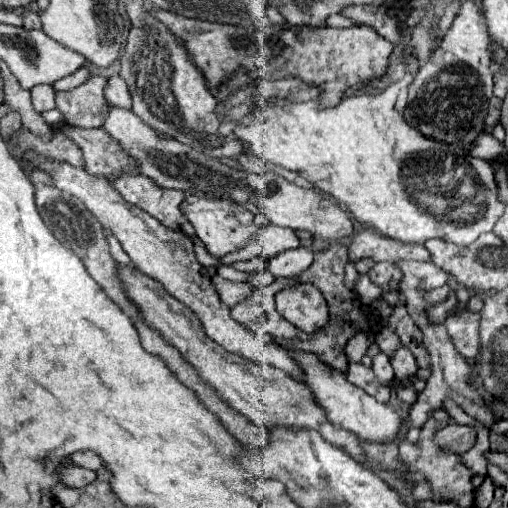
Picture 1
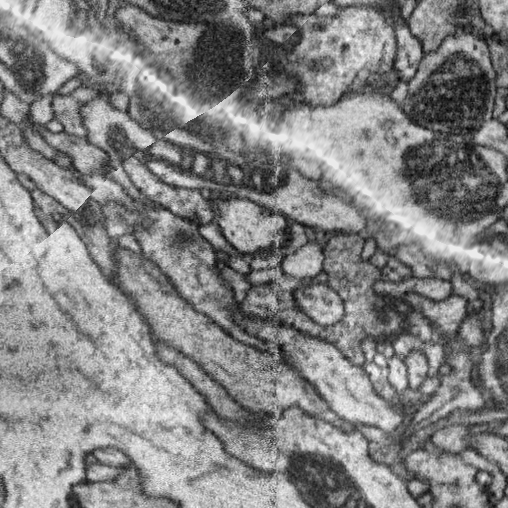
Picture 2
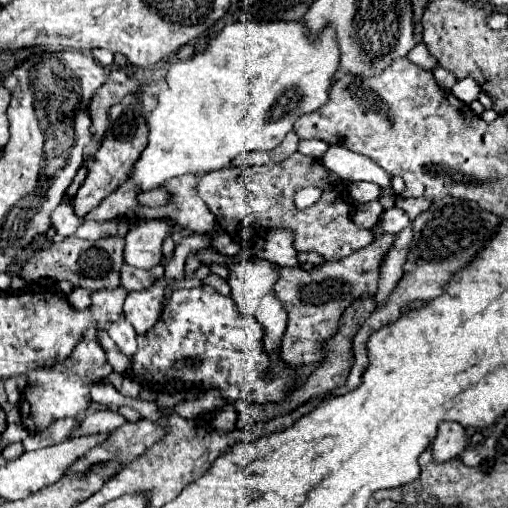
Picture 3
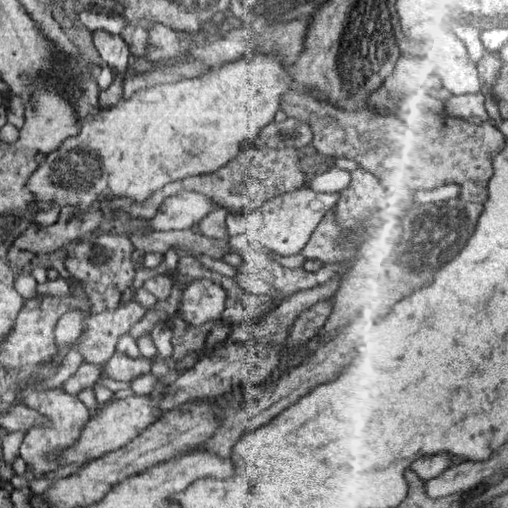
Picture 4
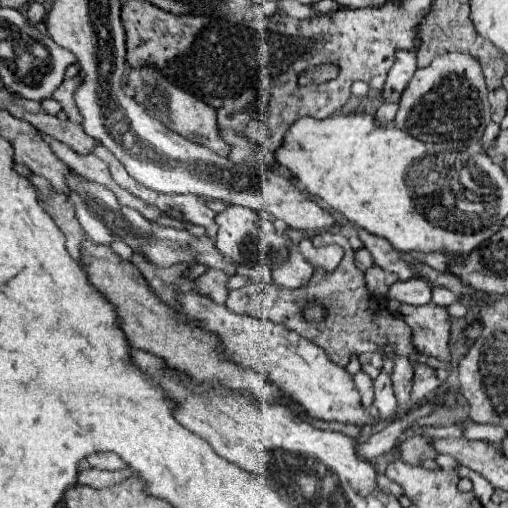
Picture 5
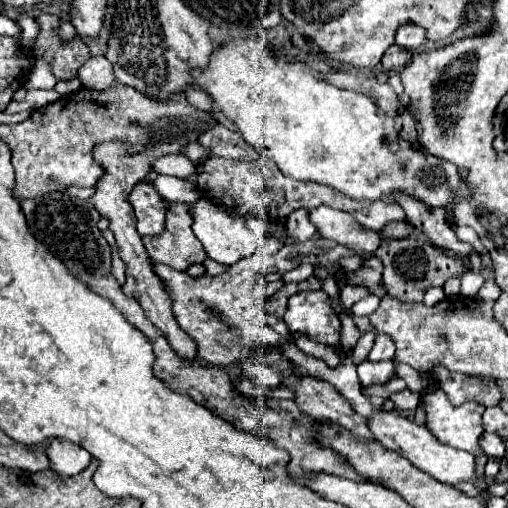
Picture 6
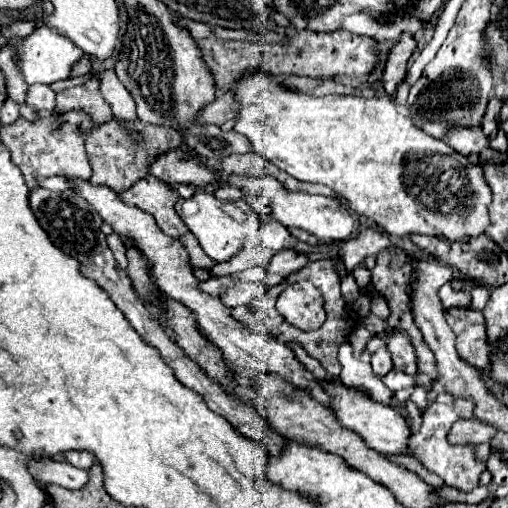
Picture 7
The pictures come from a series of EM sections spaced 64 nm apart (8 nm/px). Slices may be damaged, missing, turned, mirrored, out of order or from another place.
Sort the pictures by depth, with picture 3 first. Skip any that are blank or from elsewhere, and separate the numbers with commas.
3, 6, 4, 7, 1, 2, 5

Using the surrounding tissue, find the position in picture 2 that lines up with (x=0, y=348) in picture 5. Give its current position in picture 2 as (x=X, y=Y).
(x=13, y=344)

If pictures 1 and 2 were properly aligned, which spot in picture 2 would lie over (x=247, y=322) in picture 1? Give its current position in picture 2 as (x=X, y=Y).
(x=260, y=318)

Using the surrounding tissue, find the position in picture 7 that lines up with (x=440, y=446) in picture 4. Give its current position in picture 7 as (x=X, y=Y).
(x=65, y=438)

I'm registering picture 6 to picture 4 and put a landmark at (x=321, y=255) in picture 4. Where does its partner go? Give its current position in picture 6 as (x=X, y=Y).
(x=188, y=263)

